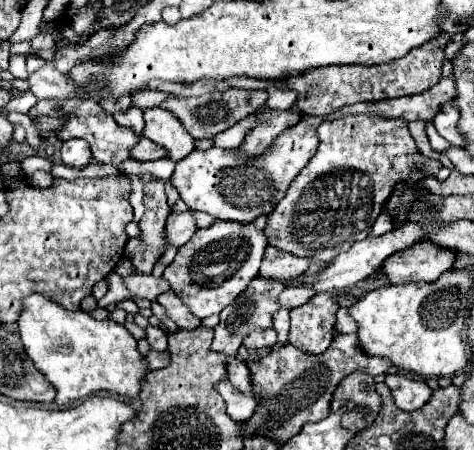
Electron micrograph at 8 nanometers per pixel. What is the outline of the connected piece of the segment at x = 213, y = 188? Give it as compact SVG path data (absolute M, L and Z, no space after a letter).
M304 116L292 130L280 134L276 144L272 144L272 150L268 150L260 162L244 162L240 154L224 148L212 148L206 152L194 150L176 164L170 182L192 210L210 214L216 220L254 222L260 214L270 214L274 210L284 198L290 182L312 160L318 148L316 128L322 120L324 118L320 116Z

